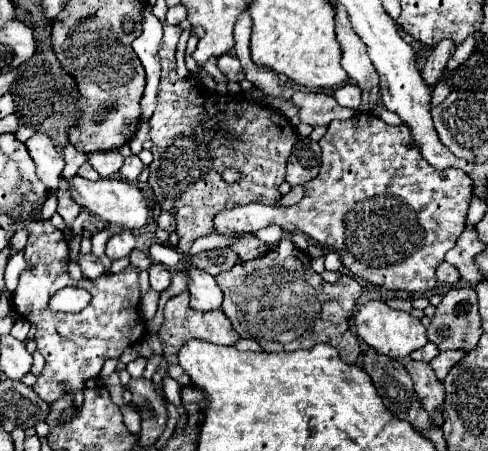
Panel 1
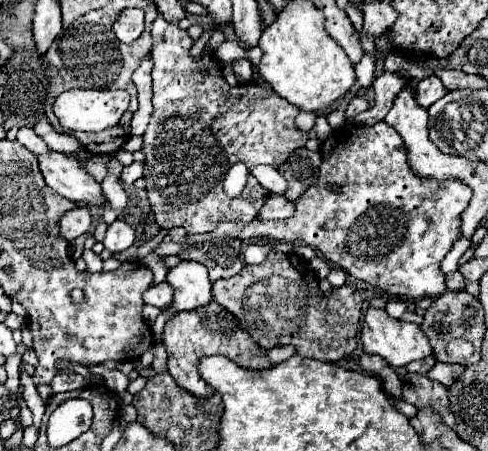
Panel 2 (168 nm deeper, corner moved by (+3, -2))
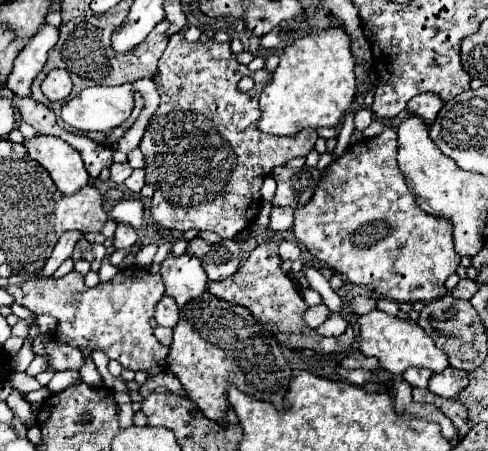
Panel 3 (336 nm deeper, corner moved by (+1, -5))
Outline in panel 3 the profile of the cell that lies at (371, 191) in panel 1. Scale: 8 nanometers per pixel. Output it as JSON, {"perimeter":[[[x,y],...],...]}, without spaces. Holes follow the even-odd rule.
{"perimeter":[[[387,128],[383,134],[375,136],[375,138],[367,138],[367,140],[361,140],[357,144],[353,144],[341,158],[337,158],[335,162],[331,162],[325,170],[323,170],[323,176],[321,176],[321,182],[313,194],[313,198],[295,210],[295,222],[293,222],[293,228],[291,228],[293,236],[297,238],[297,242],[317,260],[325,262],[331,270],[335,270],[337,274],[341,274],[345,280],[353,282],[353,284],[365,284],[365,286],[373,286],[375,292],[383,294],[385,298],[389,300],[395,300],[395,302],[431,302],[435,298],[441,298],[445,294],[449,294],[449,290],[445,288],[445,280],[449,274],[453,274],[457,268],[459,268],[459,254],[455,252],[455,246],[453,246],[453,228],[451,228],[451,222],[447,218],[435,218],[427,212],[423,212],[419,206],[417,206],[417,200],[415,196],[409,192],[407,184],[405,184],[405,178],[403,174],[399,172],[399,166],[397,166],[397,130],[395,128]]]}

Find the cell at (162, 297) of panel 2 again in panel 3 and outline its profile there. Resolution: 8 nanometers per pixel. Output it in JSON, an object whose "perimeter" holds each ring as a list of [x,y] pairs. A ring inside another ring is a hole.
{"perimeter":[[[163,296],[155,306],[155,320],[159,326],[173,328],[179,320],[179,308],[171,296]]]}

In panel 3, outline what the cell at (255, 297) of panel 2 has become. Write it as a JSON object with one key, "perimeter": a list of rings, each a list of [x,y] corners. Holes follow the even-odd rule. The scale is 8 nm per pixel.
{"perimeter":[[[263,240],[257,244],[257,248],[249,254],[247,262],[239,268],[239,274],[233,274],[227,282],[209,282],[209,292],[221,300],[245,306],[253,318],[273,332],[277,340],[287,346],[289,350],[301,350],[311,348],[317,354],[337,354],[343,350],[349,350],[355,342],[355,328],[347,326],[347,330],[341,336],[325,338],[317,334],[313,328],[309,328],[303,322],[303,314],[309,308],[303,300],[303,294],[293,278],[289,278],[281,270],[281,258],[279,258],[279,244],[275,240]]]}

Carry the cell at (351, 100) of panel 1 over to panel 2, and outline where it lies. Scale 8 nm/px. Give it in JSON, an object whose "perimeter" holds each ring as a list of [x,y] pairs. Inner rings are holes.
{"perimeter":[[[355,97],[351,103],[349,103],[349,107],[347,107],[347,119],[353,119],[355,115],[359,115],[359,113],[363,113],[363,111],[367,111],[369,109],[369,103],[365,101],[365,99],[361,99],[361,97]]]}

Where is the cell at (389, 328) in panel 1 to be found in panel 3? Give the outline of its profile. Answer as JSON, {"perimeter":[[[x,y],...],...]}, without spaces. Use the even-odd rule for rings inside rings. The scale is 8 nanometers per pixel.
{"perimeter":[[[371,310],[369,314],[359,316],[357,324],[359,324],[359,330],[361,330],[359,350],[365,356],[379,358],[381,368],[389,370],[391,374],[401,376],[411,366],[429,368],[433,372],[443,372],[449,366],[447,356],[435,346],[431,336],[425,334],[425,330],[421,326],[417,326],[417,322],[405,322],[405,320],[399,320],[395,316],[385,314],[381,310]]]}

